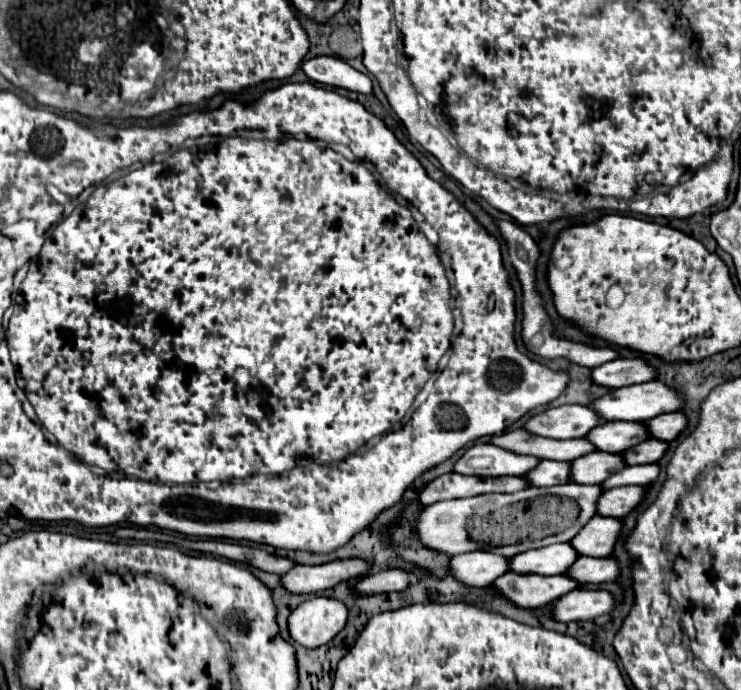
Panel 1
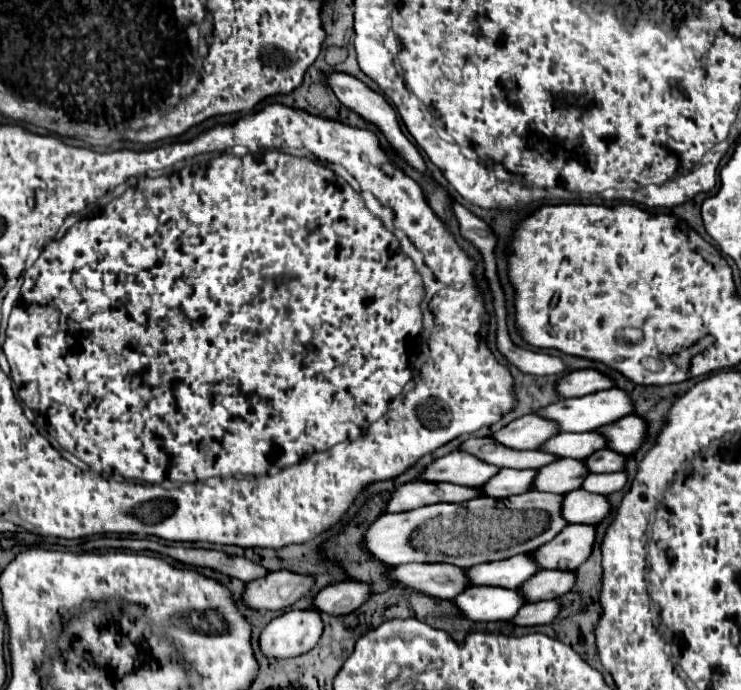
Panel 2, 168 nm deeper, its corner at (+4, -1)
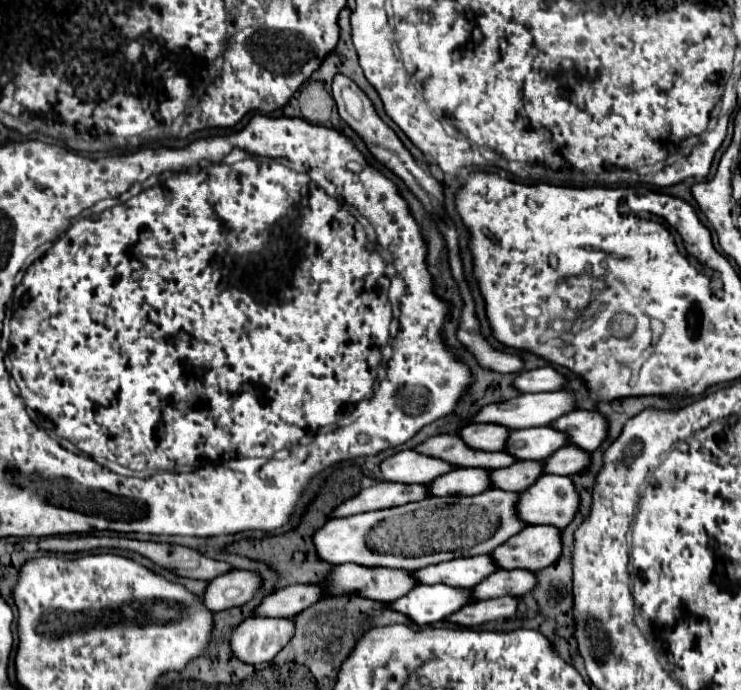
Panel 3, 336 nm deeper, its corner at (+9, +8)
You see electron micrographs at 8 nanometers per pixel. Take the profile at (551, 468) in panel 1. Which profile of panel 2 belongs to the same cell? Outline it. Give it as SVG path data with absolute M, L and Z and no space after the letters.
M501 468L499 476L495 476L495 480L489 480L483 486L483 492L487 496L513 496L513 494L523 494L527 490L533 488L537 470L511 470L511 468Z

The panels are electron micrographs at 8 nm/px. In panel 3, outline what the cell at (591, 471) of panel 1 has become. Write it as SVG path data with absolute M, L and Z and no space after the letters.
M516 461L510 467L494 469L490 471L490 487L502 489L502 491L524 491L542 475L542 463L540 461Z

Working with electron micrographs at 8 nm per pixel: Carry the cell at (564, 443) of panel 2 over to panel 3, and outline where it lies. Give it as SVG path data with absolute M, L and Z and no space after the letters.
M530 427L530 429L516 429L510 431L506 439L506 453L520 461L542 461L550 451L564 447L566 439L558 435L550 427Z

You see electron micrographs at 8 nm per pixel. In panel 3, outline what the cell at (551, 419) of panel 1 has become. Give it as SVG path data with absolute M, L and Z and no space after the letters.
M472 423L458 431L460 439L470 449L476 449L476 451L502 451L508 433L510 431L506 427L492 425L492 423L482 423L482 425Z

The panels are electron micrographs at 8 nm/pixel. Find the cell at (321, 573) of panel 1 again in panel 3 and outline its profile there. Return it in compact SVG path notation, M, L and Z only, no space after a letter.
M232 569L208 581L202 595L202 603L212 613L218 613L230 607L240 607L254 597L258 587L260 587L260 577L256 577L250 571Z

